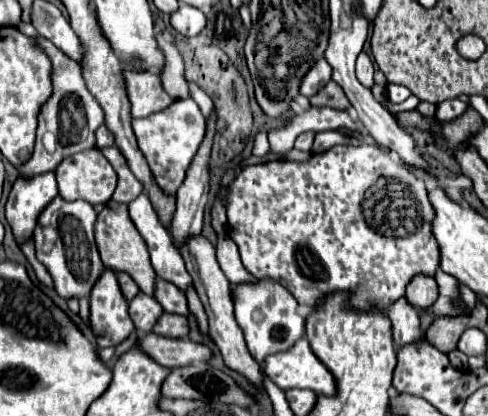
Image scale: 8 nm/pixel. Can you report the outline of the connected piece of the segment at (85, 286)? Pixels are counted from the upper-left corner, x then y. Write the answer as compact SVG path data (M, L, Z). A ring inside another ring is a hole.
M57 197L41 211L41 215L37 219L37 227L33 233L35 247L37 247L37 259L47 267L47 271L53 277L57 293L65 299L89 295L93 283L97 281L97 277L103 271L103 261L99 257L95 235L93 235L95 221L97 221L97 213L91 203L87 203L83 199L65 201L65 199L57 199ZM45 227L55 227L59 233L59 237L49 253L43 251L43 243L45 243L43 229Z

